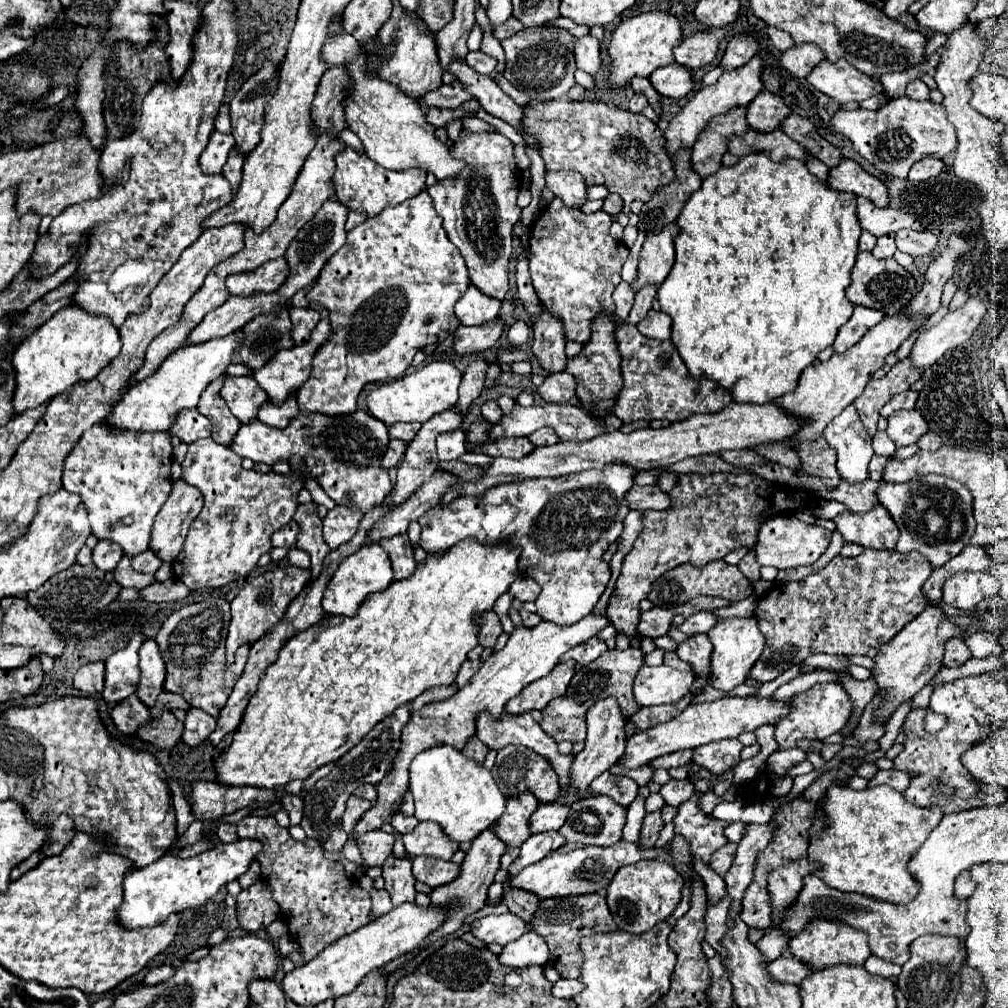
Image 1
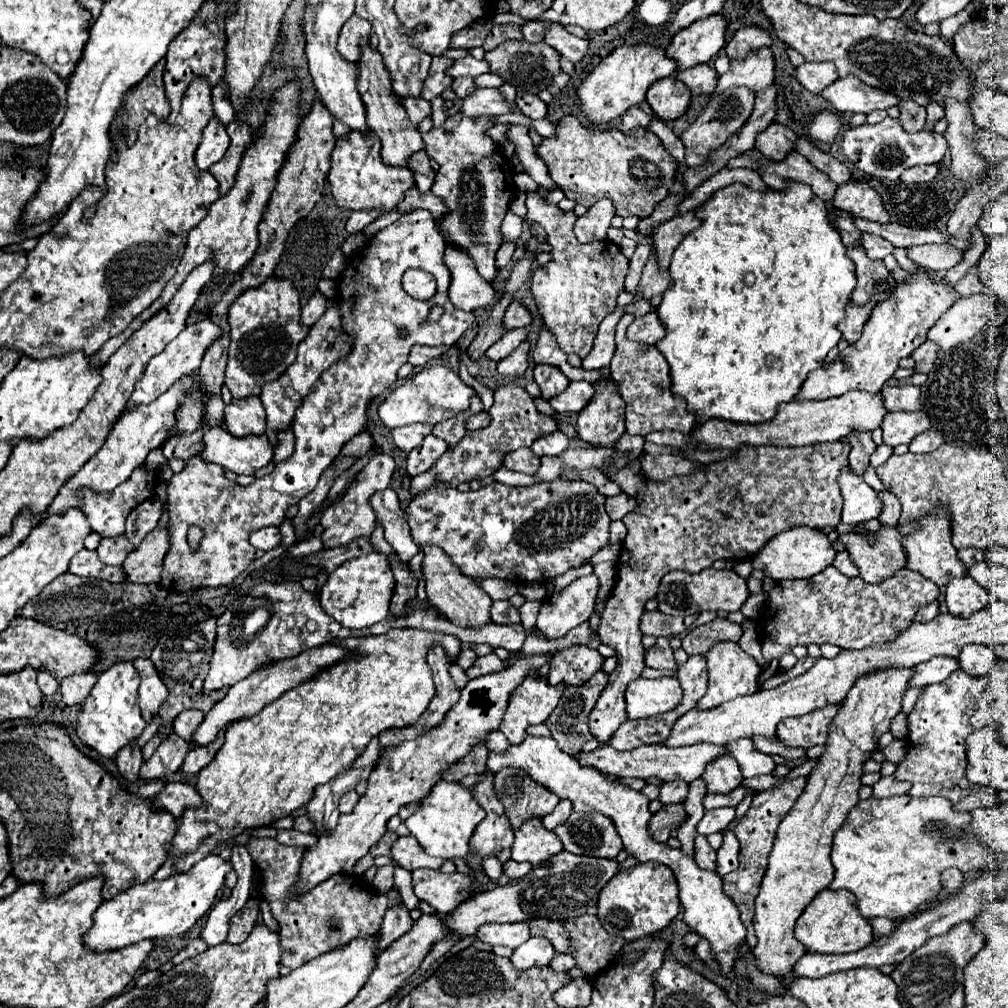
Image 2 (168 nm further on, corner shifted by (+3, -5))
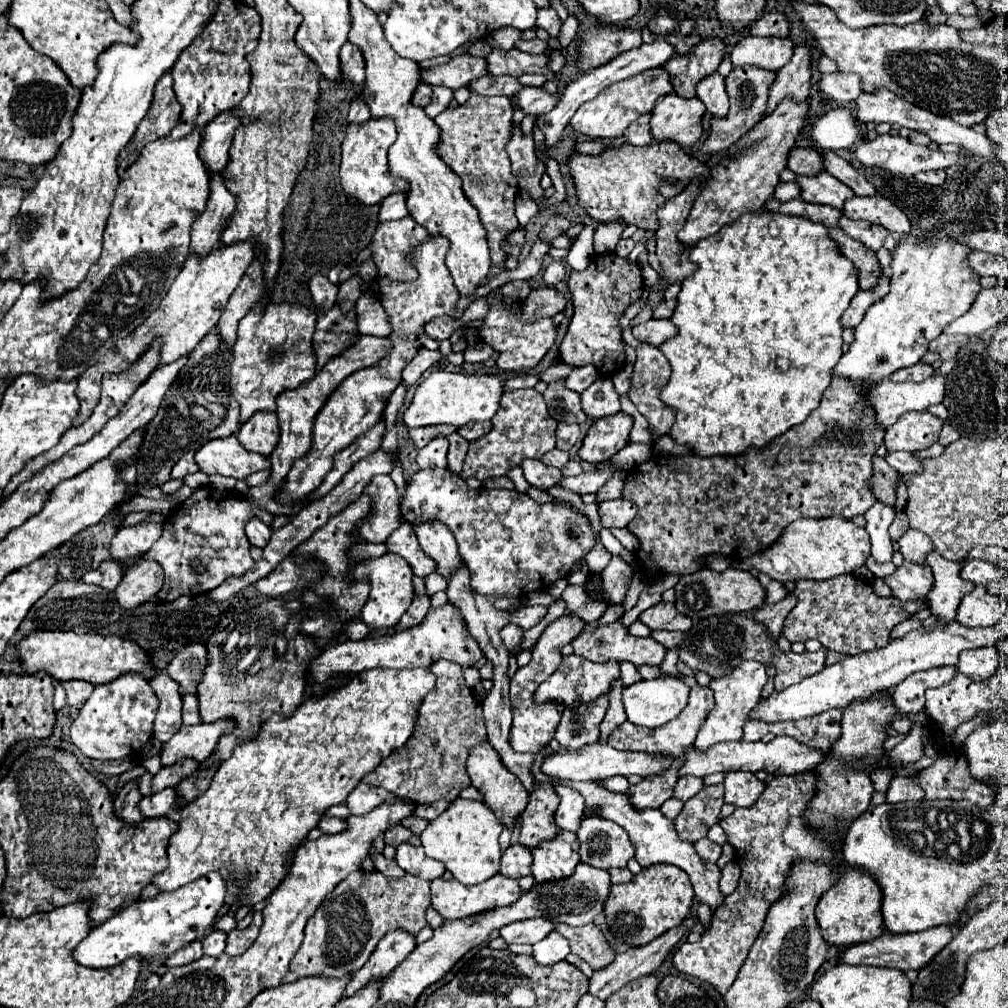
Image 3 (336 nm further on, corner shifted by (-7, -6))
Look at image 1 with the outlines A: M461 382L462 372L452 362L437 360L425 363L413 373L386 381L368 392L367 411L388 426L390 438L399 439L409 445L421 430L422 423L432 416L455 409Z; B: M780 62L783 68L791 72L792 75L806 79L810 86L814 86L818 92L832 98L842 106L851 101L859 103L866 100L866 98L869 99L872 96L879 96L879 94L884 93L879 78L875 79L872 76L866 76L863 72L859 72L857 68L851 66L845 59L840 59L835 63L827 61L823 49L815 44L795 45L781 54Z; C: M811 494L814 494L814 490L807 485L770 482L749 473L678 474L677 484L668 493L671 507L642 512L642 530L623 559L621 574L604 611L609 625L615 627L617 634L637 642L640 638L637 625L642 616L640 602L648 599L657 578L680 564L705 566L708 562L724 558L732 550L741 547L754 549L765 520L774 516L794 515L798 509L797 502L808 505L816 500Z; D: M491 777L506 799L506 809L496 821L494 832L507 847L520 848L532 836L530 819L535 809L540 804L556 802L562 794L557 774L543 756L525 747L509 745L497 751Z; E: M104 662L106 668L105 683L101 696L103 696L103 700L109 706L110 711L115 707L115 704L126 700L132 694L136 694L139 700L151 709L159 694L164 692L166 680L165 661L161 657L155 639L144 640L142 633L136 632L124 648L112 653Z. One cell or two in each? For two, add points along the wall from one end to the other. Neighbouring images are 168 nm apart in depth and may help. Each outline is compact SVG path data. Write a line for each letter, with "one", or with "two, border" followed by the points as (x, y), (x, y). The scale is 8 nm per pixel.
A: two, border (421, 423), (419, 421), (399, 421), (388, 427)
B: two, border (825, 60), (817, 64), (808, 73), (806, 78)
C: one
D: two, border (506, 799), (519, 795), (523, 791), (529, 791), (540, 803)
E: two, border (144, 641), (137, 650), (139, 678), (136, 693)

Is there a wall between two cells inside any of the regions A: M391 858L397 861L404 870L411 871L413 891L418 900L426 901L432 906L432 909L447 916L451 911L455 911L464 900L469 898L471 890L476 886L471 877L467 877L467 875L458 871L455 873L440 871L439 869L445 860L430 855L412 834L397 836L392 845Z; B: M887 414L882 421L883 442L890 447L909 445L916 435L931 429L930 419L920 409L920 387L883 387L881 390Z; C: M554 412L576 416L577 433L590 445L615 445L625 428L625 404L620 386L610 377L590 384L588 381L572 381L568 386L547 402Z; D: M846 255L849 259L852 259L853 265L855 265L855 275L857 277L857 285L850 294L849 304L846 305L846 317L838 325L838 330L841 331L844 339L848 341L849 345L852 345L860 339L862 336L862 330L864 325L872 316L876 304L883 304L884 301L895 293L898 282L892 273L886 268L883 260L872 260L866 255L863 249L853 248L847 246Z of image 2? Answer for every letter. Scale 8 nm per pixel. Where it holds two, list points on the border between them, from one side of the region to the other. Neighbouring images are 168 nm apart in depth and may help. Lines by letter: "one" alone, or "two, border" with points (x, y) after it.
A: two, border (438, 870), (417, 867), (411, 872)
B: two, border (917, 410), (902, 410), (887, 412)
C: two, border (592, 384), (593, 393), (579, 412), (574, 415)
D: two, border (849, 303), (852, 302), (859, 305), (872, 301), (875, 304)

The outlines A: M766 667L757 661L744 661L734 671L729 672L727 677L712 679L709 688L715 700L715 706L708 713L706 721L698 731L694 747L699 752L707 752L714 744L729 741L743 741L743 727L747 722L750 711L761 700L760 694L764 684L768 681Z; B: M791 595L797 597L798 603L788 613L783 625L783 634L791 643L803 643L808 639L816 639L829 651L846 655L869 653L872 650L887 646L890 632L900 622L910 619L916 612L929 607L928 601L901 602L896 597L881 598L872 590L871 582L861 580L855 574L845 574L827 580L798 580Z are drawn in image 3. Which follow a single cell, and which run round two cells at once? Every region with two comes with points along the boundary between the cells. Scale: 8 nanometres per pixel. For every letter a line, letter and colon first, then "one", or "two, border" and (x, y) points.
A: one
B: one

